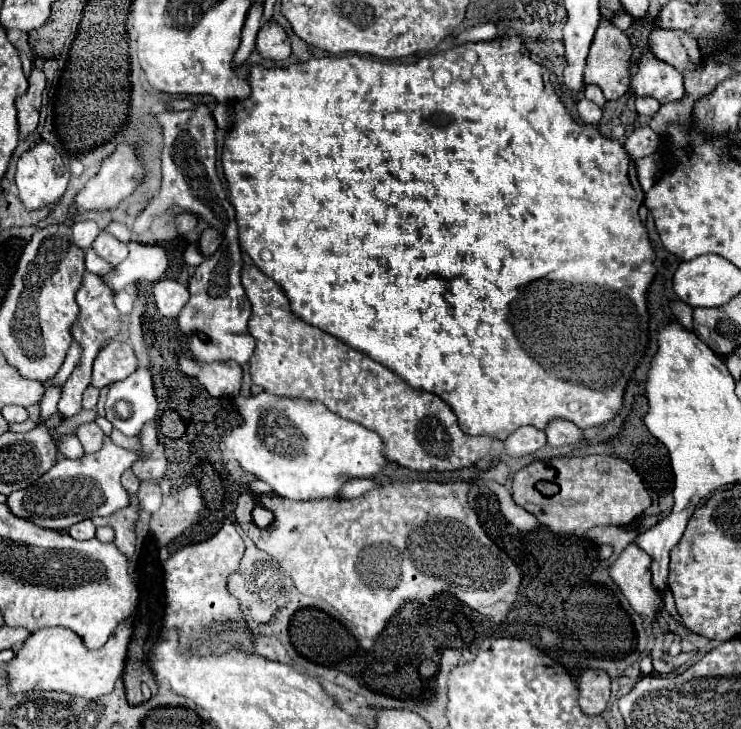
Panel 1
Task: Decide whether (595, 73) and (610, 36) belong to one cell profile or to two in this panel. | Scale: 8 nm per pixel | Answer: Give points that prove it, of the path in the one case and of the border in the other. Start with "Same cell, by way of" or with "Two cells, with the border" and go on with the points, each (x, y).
Same cell, by way of (610, 40)

